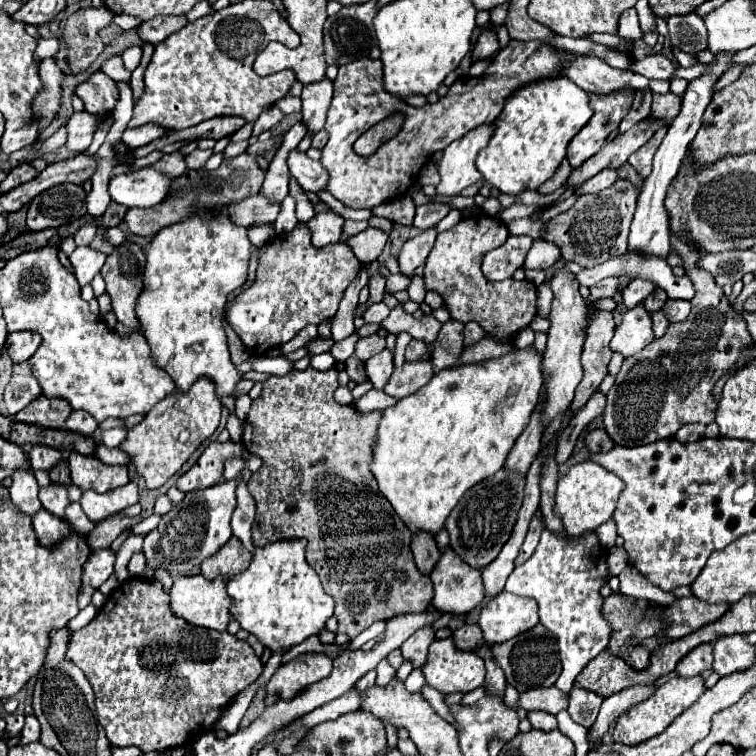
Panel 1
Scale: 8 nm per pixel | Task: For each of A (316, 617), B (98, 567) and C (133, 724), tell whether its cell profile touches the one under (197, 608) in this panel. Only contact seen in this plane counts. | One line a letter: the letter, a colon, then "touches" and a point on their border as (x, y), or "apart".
A: touches (230, 598)
B: apart
C: touches (189, 622)

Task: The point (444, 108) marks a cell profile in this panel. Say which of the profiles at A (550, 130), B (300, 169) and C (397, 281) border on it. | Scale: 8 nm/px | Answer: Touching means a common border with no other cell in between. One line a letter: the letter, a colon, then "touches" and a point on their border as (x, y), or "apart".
A: touches (519, 88)
B: touches (326, 172)
C: apart

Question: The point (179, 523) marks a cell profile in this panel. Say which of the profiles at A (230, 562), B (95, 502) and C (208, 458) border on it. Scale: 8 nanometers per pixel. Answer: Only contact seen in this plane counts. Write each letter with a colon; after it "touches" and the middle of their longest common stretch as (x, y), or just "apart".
A: touches (217, 550)
B: apart
C: touches (203, 488)

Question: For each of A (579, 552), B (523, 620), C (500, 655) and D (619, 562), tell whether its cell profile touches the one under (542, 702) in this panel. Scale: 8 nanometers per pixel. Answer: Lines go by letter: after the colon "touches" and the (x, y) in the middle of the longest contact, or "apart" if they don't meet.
A: touches (561, 690)
B: apart
C: touches (537, 687)
D: apart

